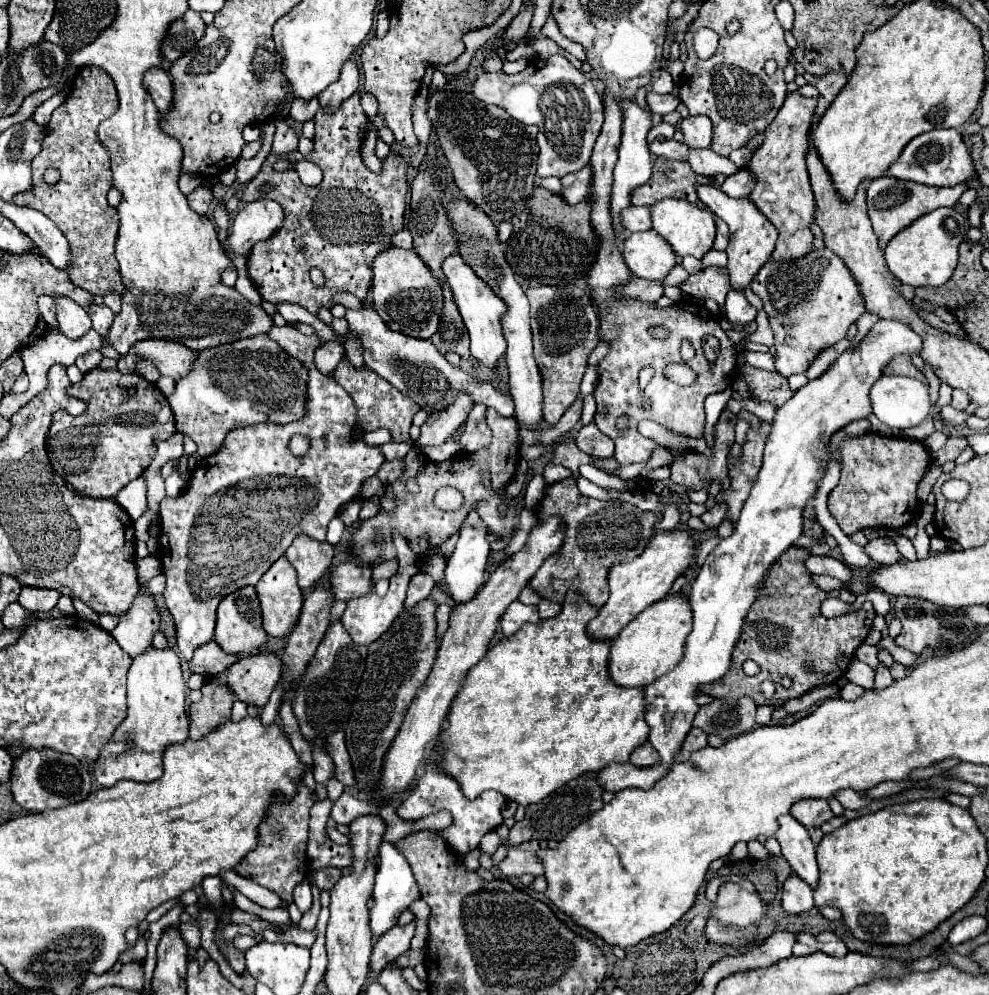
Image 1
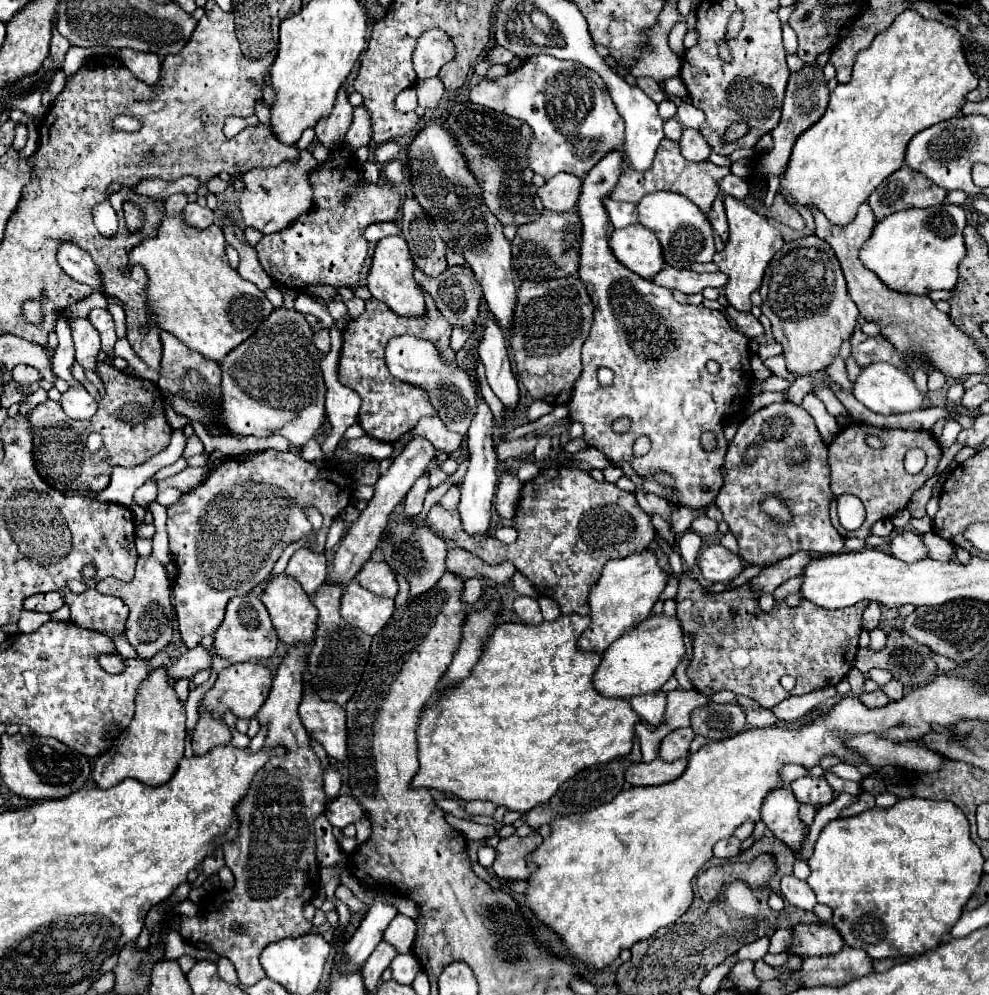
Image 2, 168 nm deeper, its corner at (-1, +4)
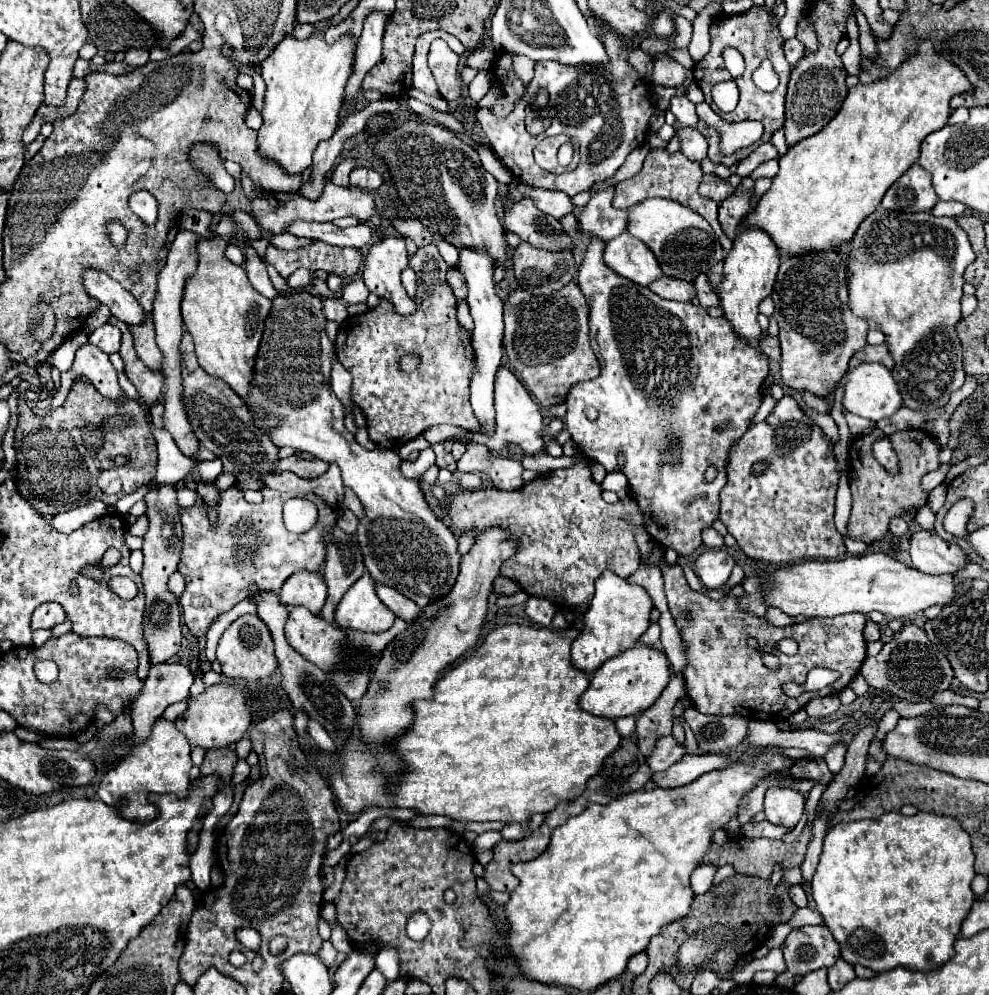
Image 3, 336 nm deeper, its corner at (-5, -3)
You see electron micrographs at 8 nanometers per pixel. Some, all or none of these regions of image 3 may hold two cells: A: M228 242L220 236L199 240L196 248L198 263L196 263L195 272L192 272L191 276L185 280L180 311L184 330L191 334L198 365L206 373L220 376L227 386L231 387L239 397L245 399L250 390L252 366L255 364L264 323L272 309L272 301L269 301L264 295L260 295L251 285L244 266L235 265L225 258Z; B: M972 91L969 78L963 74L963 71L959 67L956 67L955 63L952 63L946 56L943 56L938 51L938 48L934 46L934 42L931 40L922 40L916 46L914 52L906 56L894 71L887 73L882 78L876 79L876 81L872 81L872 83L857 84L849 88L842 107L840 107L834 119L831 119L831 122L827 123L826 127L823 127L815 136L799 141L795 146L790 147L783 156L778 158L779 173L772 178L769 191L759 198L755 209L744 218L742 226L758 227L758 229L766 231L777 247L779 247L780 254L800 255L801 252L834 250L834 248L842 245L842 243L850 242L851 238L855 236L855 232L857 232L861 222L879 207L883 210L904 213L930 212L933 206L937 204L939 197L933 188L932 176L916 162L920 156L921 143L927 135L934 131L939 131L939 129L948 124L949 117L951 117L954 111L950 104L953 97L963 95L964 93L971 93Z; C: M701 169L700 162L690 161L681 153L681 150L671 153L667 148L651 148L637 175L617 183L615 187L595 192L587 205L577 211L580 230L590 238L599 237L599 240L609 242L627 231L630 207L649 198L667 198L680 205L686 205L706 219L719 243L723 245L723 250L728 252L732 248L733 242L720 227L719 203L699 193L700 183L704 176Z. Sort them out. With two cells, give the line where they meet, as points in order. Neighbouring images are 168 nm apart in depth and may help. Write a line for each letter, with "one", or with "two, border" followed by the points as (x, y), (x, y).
A: one
B: two, border (916, 162), (884, 193), (879, 206)
C: two, border (614, 187), (611, 202), (616, 207), (628, 209)

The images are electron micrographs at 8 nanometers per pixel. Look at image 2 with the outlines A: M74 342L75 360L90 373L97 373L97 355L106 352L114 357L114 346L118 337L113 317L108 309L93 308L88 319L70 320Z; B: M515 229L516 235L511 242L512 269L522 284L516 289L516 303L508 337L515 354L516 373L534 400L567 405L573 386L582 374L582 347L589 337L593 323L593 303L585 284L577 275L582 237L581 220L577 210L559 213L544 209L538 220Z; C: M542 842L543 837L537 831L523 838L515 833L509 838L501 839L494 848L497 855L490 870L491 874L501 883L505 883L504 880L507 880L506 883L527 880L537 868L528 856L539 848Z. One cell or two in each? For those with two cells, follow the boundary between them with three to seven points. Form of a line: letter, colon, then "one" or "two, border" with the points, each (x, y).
A: two, border (88, 318), (88, 321), (98, 334), (101, 350)
B: two, border (576, 274), (542, 281), (522, 281)
C: one

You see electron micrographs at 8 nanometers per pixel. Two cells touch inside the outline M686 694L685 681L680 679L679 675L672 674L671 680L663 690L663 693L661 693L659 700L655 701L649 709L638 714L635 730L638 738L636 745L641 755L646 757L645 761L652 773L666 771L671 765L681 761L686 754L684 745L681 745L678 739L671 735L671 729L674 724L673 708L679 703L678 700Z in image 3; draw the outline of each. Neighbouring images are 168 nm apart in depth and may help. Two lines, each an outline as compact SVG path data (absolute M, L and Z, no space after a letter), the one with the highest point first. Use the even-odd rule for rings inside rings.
M672 674L659 700L655 701L649 709L638 714L635 730L638 738L636 745L643 757L649 758L658 739L671 734L674 724L673 708L686 694L685 681L680 679L679 675Z
M674 735L661 737L658 739L653 753L645 761L650 767L652 773L666 771L671 765L674 765L678 761L683 759L686 754L684 745L675 739Z

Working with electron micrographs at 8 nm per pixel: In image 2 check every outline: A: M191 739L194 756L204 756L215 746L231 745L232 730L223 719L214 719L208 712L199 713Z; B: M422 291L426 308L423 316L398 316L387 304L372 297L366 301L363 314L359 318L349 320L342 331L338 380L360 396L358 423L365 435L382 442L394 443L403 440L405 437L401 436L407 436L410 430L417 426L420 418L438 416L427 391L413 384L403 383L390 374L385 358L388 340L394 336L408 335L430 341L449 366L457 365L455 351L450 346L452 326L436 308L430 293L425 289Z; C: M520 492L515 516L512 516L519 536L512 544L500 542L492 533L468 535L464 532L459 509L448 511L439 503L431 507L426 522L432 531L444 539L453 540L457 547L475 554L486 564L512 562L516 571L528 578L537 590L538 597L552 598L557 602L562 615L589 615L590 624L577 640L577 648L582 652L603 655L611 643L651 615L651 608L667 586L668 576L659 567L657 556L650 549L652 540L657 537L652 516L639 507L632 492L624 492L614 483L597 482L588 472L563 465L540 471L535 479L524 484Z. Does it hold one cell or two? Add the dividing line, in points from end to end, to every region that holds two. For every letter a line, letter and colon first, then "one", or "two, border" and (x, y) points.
A: one
B: one
C: two, border (649, 547), (624, 557), (611, 558), (603, 565), (600, 574), (589, 588), (589, 614)

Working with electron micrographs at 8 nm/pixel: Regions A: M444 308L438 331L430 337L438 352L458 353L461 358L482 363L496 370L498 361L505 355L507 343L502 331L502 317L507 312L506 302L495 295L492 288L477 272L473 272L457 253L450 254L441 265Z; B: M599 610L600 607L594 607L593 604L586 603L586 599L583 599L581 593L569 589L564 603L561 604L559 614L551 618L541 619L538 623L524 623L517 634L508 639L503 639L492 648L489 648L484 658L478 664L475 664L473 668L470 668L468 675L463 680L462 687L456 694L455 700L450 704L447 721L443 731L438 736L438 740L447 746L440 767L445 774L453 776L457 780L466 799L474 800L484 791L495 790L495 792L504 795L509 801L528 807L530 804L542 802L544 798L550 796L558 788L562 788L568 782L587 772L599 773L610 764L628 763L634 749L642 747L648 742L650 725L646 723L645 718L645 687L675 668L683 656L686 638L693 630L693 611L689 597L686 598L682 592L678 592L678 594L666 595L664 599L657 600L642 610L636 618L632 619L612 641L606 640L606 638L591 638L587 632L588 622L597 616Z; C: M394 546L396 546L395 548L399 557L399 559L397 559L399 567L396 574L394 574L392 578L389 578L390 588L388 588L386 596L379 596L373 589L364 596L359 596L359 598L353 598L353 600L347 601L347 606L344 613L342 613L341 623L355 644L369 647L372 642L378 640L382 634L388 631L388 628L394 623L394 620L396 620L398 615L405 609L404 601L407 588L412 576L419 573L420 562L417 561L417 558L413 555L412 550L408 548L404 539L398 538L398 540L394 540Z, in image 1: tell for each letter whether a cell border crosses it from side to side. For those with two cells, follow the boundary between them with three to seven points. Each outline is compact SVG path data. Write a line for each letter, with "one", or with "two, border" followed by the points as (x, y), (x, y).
A: two, border (442, 282), (448, 286), (465, 325), (469, 340), (469, 351), (474, 360)
B: two, border (611, 641), (607, 657), (609, 676), (620, 685), (644, 687)
C: one

